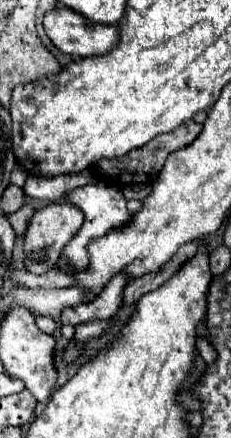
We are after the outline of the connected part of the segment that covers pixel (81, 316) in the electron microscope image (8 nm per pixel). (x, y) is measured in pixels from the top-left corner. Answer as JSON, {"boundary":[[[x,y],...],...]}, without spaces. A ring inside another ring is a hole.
{"boundary":[[[110,280],[110,288],[106,288],[98,300],[90,304],[78,304],[78,308],[66,308],[66,312],[62,312],[62,324],[78,326],[92,320],[108,320],[118,312],[124,286],[126,284],[122,284],[122,280]]]}

